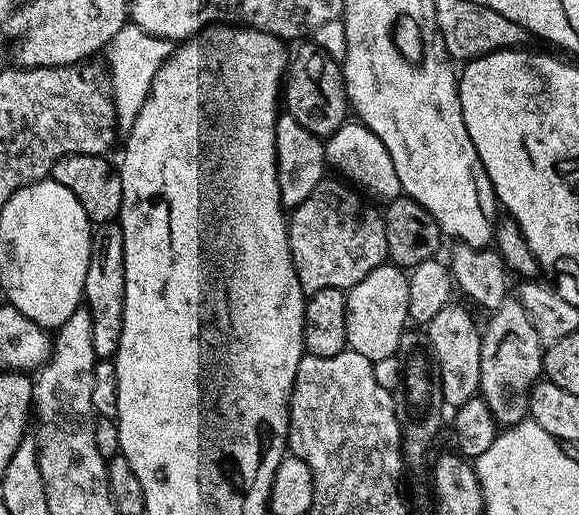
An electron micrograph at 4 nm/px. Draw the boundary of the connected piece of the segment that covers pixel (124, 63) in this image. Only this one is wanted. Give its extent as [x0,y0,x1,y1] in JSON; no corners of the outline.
[103,24,174,132]

